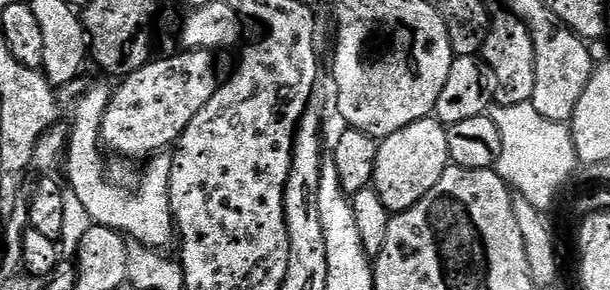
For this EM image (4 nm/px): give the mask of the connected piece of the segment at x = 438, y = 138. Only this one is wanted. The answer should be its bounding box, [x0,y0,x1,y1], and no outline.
[372,116,448,212]

